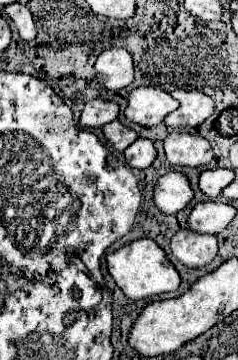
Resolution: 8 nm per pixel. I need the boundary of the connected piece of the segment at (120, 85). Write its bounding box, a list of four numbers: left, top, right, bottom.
[95,49,133,91]

